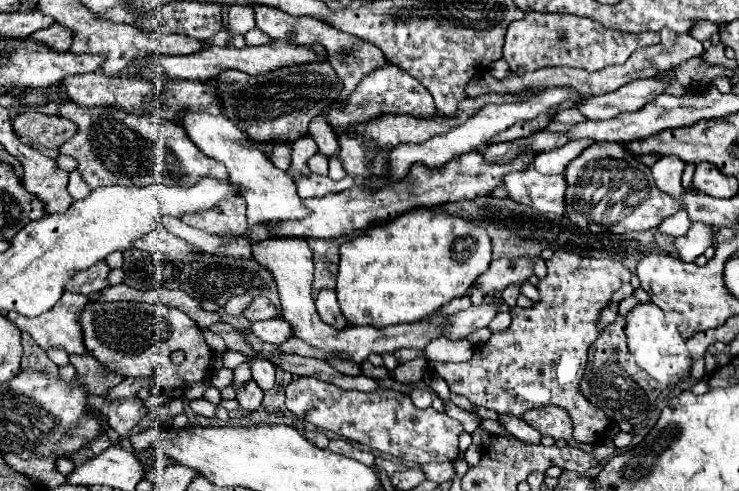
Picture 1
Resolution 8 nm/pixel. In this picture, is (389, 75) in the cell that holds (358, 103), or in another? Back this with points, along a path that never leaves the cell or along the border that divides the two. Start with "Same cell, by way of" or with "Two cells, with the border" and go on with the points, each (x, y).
Same cell, by way of (370, 86)

